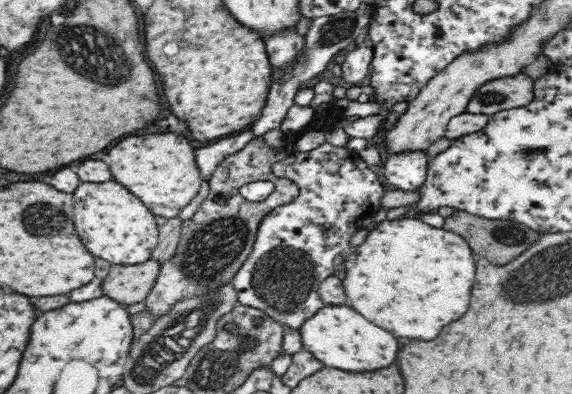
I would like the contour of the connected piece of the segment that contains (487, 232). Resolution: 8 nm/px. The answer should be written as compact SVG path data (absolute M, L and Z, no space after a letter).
M454 210L452 215L445 219L444 225L448 225L448 231L458 231L458 235L462 235L470 243L472 251L486 257L492 265L510 263L512 259L516 259L529 247L532 247L532 244L536 243L542 235L539 231L534 231L513 219L489 220L460 210Z

